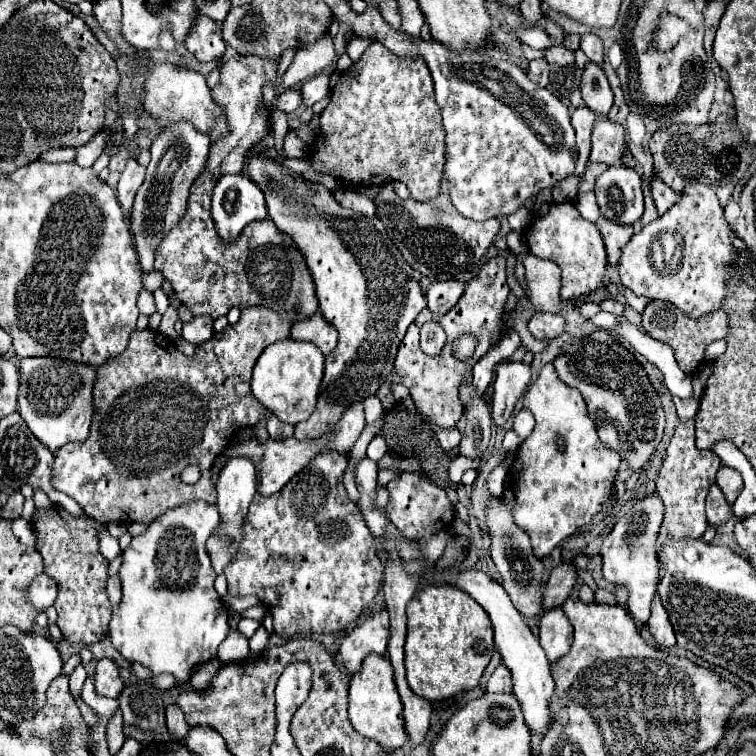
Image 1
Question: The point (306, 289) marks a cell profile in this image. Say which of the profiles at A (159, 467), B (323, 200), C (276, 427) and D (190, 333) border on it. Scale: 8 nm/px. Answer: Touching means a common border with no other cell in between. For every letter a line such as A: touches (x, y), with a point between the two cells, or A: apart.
A: touches (271, 309)
B: touches (303, 257)
C: apart
D: touches (205, 314)

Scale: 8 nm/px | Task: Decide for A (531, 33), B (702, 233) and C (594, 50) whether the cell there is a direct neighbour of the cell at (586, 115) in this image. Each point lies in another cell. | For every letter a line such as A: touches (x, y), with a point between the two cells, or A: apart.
A: apart
B: apart
C: apart

